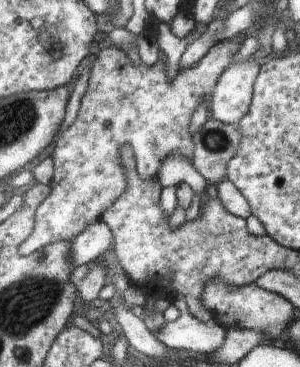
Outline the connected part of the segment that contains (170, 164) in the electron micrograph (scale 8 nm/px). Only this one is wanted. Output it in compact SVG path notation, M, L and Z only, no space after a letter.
M180 152L170 154L159 170L159 183L161 187L179 185L186 182L192 188L194 194L200 198L200 209L209 199L207 196L207 180L194 168L194 165L180 156Z

